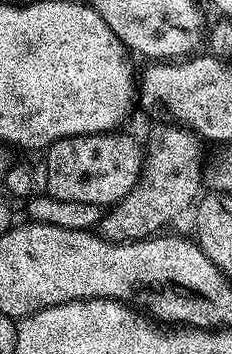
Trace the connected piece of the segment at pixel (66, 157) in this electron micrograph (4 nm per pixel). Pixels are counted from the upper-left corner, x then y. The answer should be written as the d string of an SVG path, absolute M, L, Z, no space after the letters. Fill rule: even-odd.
M106 133L104 135L73 135L69 139L59 139L44 152L45 159L49 162L49 176L44 176L44 190L51 197L59 201L87 201L88 203L99 203L112 205L131 189L137 180L141 178L141 160L143 158L143 147L136 143L129 135L122 133Z

